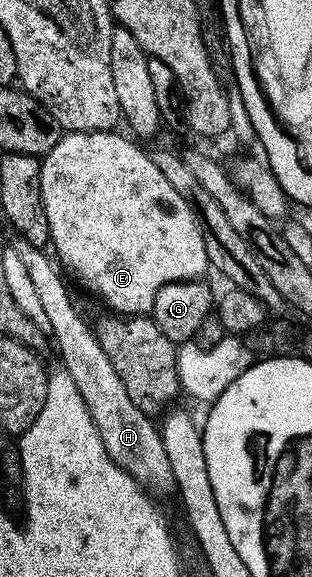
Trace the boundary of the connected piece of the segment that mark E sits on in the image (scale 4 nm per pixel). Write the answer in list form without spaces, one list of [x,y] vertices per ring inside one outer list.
[[[115,130],[111,131],[69,131],[61,134],[58,145],[50,149],[40,159],[40,188],[42,189],[42,205],[46,209],[46,221],[50,225],[52,234],[50,243],[56,246],[55,258],[65,268],[76,274],[76,279],[84,287],[89,287],[96,295],[101,295],[109,303],[113,312],[121,315],[142,315],[151,312],[155,303],[155,294],[167,283],[182,282],[184,280],[199,280],[209,270],[210,264],[206,257],[206,245],[204,244],[204,232],[200,229],[200,222],[197,221],[195,213],[190,204],[162,177],[162,169],[152,159],[151,154],[139,147],[139,142],[133,141],[127,134],[116,135]]]

